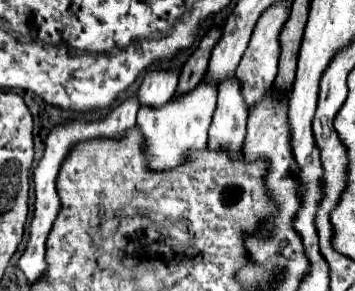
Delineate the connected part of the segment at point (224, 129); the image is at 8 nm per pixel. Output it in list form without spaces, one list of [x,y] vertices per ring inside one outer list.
[[[234,77],[218,93],[218,105],[208,133],[208,149],[228,153],[240,151],[246,137],[246,119],[248,113],[244,101],[240,101],[240,85],[236,85]]]

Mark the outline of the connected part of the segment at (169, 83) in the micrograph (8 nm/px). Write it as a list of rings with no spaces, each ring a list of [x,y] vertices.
[[[152,71],[144,77],[144,83],[138,89],[138,103],[140,107],[162,107],[168,103],[172,93],[176,91],[178,73],[170,71]]]

